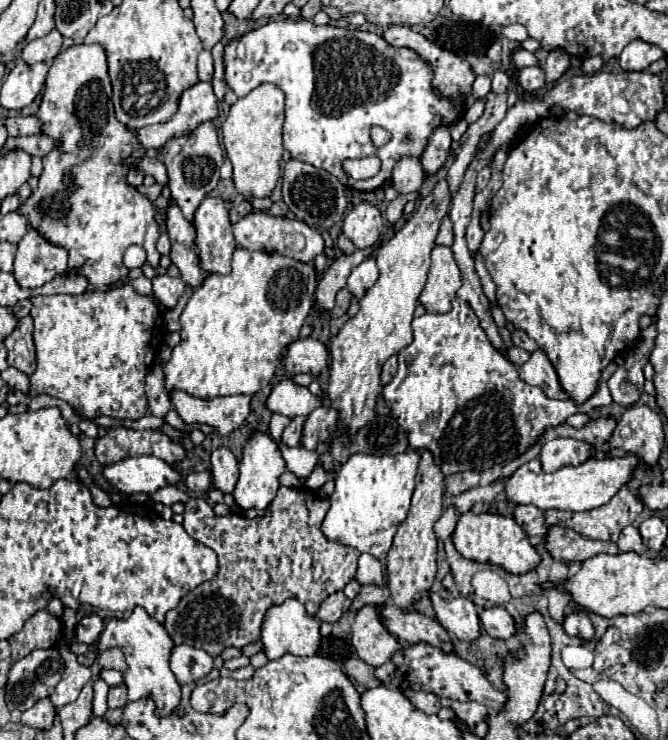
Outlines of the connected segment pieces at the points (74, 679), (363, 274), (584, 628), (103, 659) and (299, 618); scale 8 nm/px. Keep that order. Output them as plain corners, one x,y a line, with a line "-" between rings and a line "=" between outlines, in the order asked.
70,641
60,645
60,655
66,661
66,671
64,671
64,677
60,679
60,683
56,685
54,693
50,695
50,701
56,709
64,707
66,703
72,703
80,695
82,687
92,679
90,669
86,665
80,665
76,661
76,655
70,651
=
364,259
360,265
356,265
348,277
348,291
352,293
352,305
348,307
348,317
354,317
358,313
358,301
364,297
364,293
376,283
378,269
374,259
=
578,611
578,613
570,613
566,619
564,619
564,629
570,637
580,637
584,641
592,639
594,637
594,627
590,623
590,619
586,617
584,611
=
118,647
102,651
102,653
98,655
98,665
100,665
102,669
116,669
116,671
122,671
122,673
128,669
128,665
126,665
126,661
124,661
124,653
122,653
=
288,599
282,605
276,605
268,611
262,625
262,651
268,659
280,659
284,653
292,653
298,657
310,657
318,651
320,645
320,621
316,617
308,617
302,603
296,599

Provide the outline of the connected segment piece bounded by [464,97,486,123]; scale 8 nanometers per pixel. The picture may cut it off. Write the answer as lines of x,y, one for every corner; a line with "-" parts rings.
482,97
482,99
478,99
478,101
474,101
472,105
470,105
470,109
466,111
466,123
474,123
474,121
478,121
480,117
482,117
482,113
484,113
484,107
486,107
486,99

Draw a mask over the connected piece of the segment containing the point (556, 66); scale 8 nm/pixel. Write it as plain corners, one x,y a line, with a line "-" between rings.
552,49
546,63
542,65
542,69
546,73
546,83
558,81
566,73
568,65
570,65
570,55
564,53
564,49

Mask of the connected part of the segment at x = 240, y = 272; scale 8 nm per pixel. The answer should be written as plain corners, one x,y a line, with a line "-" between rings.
238,247
234,251
234,257
232,257
232,273
230,275
208,275
204,279
204,283
194,289
194,295
190,297
182,317
180,317
180,323
182,323
182,331
180,331
180,343
172,349
172,357
170,361
164,365
164,387
168,391
168,395
172,391
184,391
192,397
200,397
200,399
214,399
214,397
222,397
222,395
254,395
258,393
262,387
266,387
274,375
274,369
276,369
276,363
280,361
282,357
282,351
294,341
298,339
298,331
304,323
304,319
310,315
310,309
312,309
312,303
314,303
314,291
316,291
316,271
314,271
314,265
312,263
300,263
300,261
294,261
290,257
282,257
278,253
262,253
262,251
248,251
248,249
242,249

